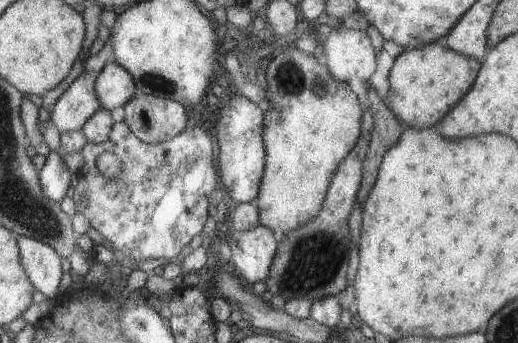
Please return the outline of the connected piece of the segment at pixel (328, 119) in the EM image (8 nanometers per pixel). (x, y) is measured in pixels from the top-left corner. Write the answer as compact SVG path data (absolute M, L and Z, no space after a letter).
M292 45L274 51L274 59L265 73L268 108L263 112L264 169L254 204L259 226L272 232L280 229L288 233L318 215L336 167L350 153L360 136L362 111L346 82L332 79L318 59Z

